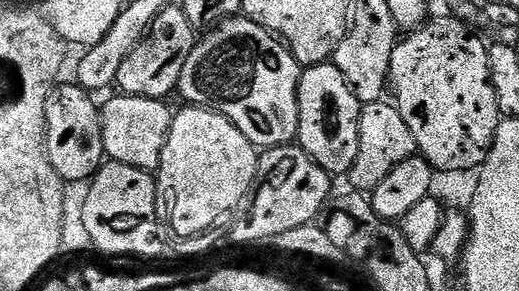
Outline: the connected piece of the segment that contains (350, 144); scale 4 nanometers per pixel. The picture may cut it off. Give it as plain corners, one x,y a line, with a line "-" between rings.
333,62
317,63
314,67
302,70
301,80
297,86
297,100
299,101
299,129
296,142
330,177
348,176
351,165
355,165
355,157
359,157
359,117
362,103
357,100
351,85
339,73

